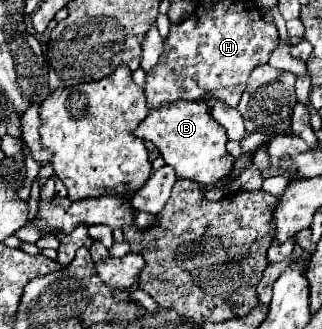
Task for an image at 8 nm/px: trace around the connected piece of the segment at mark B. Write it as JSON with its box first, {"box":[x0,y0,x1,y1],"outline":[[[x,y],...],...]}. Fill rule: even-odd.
{"box":[134,101,234,185],"outline":[[[178,101],[152,109],[150,115],[134,129],[134,135],[152,141],[166,165],[176,169],[178,179],[192,179],[202,185],[214,185],[216,181],[230,175],[234,167],[234,157],[226,151],[226,131],[212,119],[208,105],[202,101]]]}

